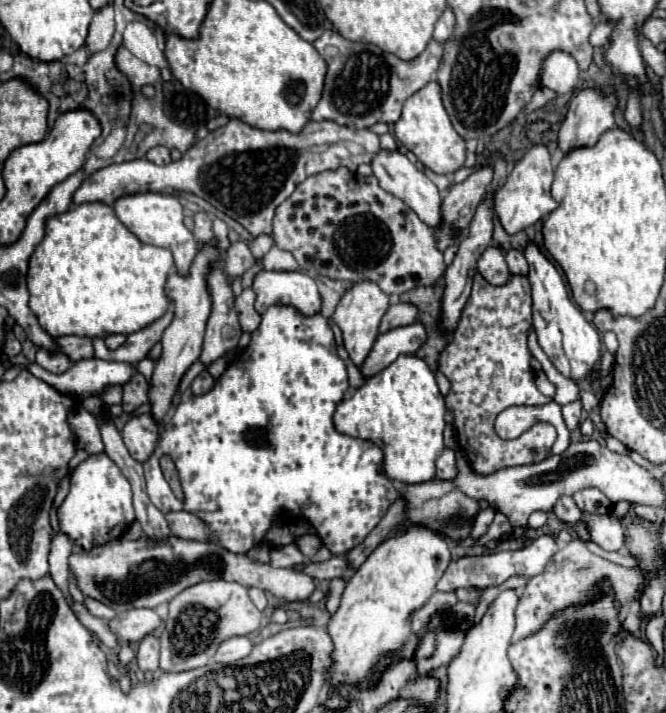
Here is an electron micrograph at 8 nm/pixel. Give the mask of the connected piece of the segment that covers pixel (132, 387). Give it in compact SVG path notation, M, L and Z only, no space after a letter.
M137 373L127 385L123 385L123 411L131 413L137 407L141 407L143 403L149 401L147 397L147 381L141 373Z

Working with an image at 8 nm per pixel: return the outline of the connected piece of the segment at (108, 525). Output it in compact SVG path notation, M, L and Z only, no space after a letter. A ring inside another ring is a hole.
M91 455L87 461L77 465L71 475L69 495L59 507L59 525L61 531L85 551L103 545L111 539L121 537L133 523L133 505L131 505L131 487L123 477L121 469L105 455Z

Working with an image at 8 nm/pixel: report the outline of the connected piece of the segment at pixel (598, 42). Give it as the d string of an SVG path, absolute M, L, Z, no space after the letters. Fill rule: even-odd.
M605 19L599 21L591 33L591 39L589 39L591 45L593 47L605 47L609 43L613 29L615 29L615 21L605 21Z

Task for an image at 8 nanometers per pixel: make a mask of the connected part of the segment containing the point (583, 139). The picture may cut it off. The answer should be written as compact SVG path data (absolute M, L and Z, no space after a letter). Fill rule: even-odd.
M581 89L569 105L567 117L559 131L559 147L563 153L575 147L591 147L611 127L615 127L617 93L601 93L597 89Z

